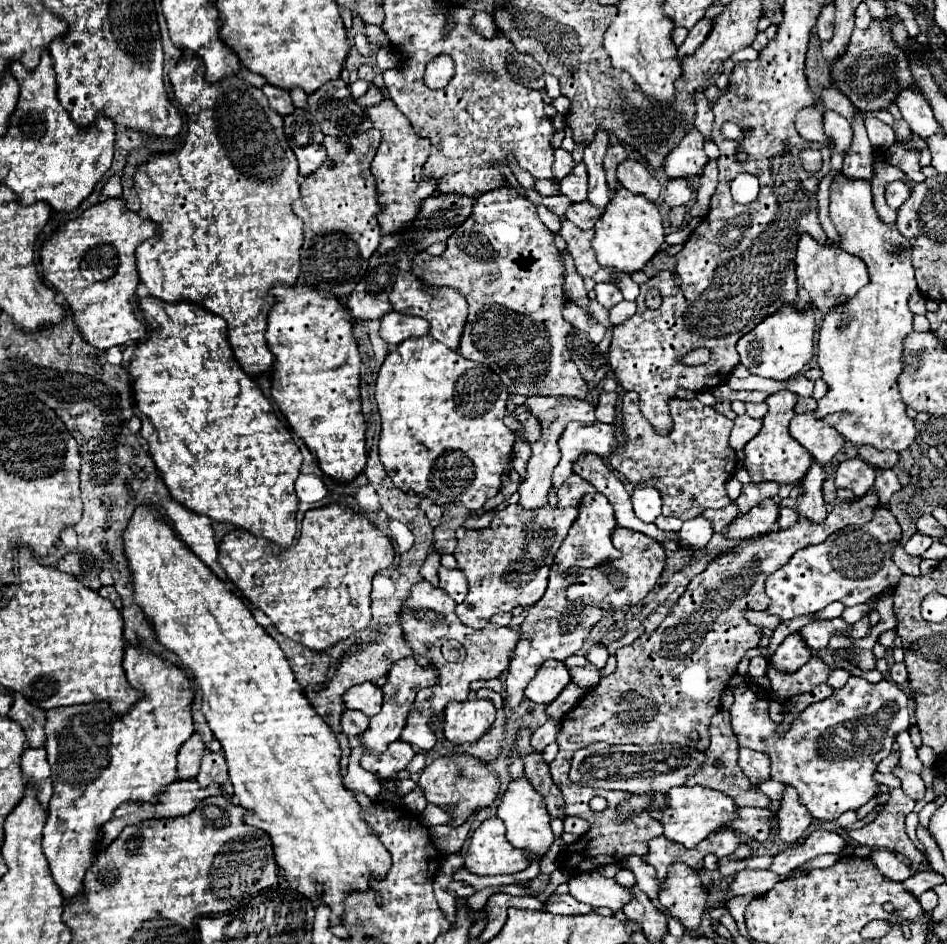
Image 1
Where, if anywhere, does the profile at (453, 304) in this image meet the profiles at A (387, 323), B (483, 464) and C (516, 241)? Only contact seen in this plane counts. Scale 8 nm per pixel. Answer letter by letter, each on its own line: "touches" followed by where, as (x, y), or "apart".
A: touches (414, 315)
B: touches (442, 342)
C: touches (458, 292)

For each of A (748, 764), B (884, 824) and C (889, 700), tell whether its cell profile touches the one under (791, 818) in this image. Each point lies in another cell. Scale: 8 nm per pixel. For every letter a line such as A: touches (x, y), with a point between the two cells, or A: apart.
A: apart
B: apart
C: touches (800, 801)

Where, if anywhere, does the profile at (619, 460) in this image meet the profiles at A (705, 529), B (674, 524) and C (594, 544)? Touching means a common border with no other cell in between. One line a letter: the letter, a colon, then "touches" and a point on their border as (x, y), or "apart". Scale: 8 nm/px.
A: touches (693, 516)
B: touches (673, 516)
C: apart

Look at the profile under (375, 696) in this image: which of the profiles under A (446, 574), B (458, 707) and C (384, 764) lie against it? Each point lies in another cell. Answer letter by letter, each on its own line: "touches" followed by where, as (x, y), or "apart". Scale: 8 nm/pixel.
A: apart
B: apart
C: apart

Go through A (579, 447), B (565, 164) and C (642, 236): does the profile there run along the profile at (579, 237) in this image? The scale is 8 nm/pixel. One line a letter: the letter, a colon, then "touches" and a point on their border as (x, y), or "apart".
A: apart
B: apart
C: touches (594, 249)

